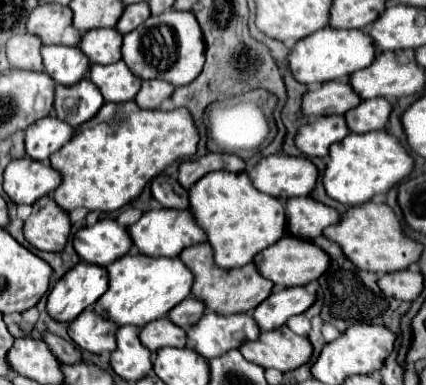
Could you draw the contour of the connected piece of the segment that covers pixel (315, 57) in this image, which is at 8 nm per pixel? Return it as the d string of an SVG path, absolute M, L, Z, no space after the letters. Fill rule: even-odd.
M322 27L316 33L300 39L294 49L288 53L288 67L292 71L292 77L304 85L312 83L326 83L334 79L346 79L354 71L370 65L374 61L374 43L366 39L366 33L360 29L332 29Z

